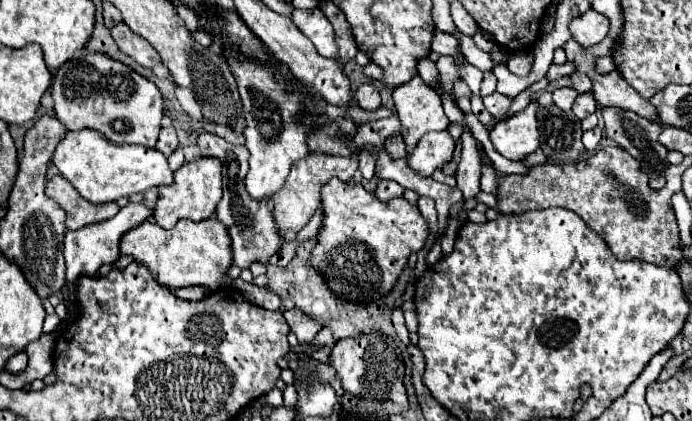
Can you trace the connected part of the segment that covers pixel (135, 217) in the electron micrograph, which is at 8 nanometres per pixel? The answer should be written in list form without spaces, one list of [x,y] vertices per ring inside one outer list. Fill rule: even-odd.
[[[128,204],[124,208],[120,208],[120,212],[100,224],[92,224],[92,226],[84,226],[80,230],[66,230],[64,234],[64,260],[66,260],[66,280],[68,282],[76,282],[80,276],[94,276],[98,272],[98,268],[102,264],[112,264],[120,258],[120,238],[140,226],[144,220],[148,220],[152,216],[152,210],[146,204]]]

